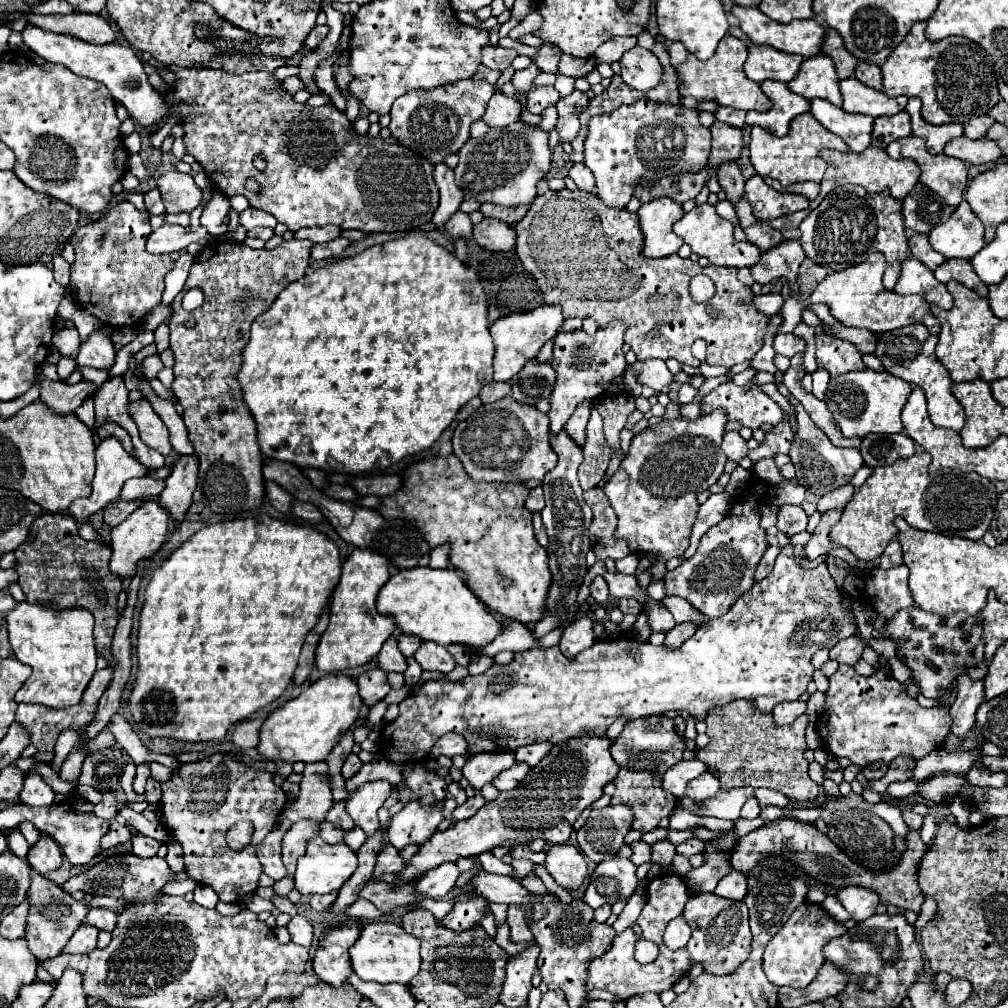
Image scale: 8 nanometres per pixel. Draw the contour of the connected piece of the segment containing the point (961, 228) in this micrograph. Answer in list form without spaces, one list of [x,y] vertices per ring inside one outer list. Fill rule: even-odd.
[[[963,200],[951,218],[929,234],[931,246],[945,258],[973,258],[983,246],[983,224]]]

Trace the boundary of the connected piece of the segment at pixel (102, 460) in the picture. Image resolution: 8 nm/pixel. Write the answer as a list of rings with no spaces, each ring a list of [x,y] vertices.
[[[107,436],[103,440],[99,440],[97,448],[95,448],[95,460],[97,460],[97,472],[95,472],[95,478],[93,478],[93,492],[89,498],[79,498],[71,504],[71,510],[69,514],[79,522],[79,524],[85,524],[87,518],[93,514],[93,512],[99,512],[103,506],[107,506],[111,500],[115,500],[119,496],[119,490],[123,488],[123,484],[129,480],[129,478],[135,478],[135,476],[143,476],[147,474],[147,468],[135,458],[131,456],[121,444],[119,440],[115,440],[115,436]]]

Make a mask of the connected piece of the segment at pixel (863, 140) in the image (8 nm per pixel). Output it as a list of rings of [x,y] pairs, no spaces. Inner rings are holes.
[[[811,100],[811,114],[833,134],[841,136],[849,150],[863,152],[871,144],[871,116],[851,116],[827,100]]]

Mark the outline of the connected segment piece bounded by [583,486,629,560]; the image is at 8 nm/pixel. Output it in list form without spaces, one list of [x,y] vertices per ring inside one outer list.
[[[591,488],[585,490],[585,502],[593,510],[593,522],[591,522],[591,546],[599,560],[605,558],[623,558],[629,554],[625,540],[615,540],[613,530],[617,524],[617,516],[603,492],[603,488]]]

